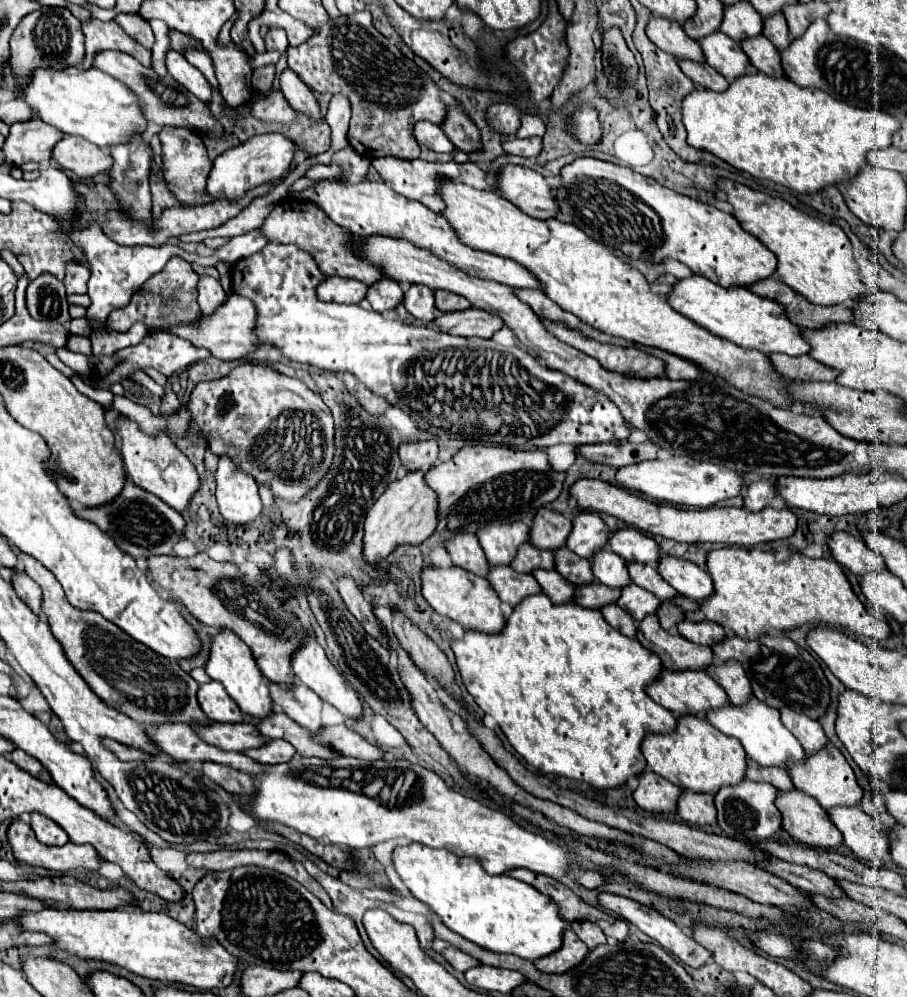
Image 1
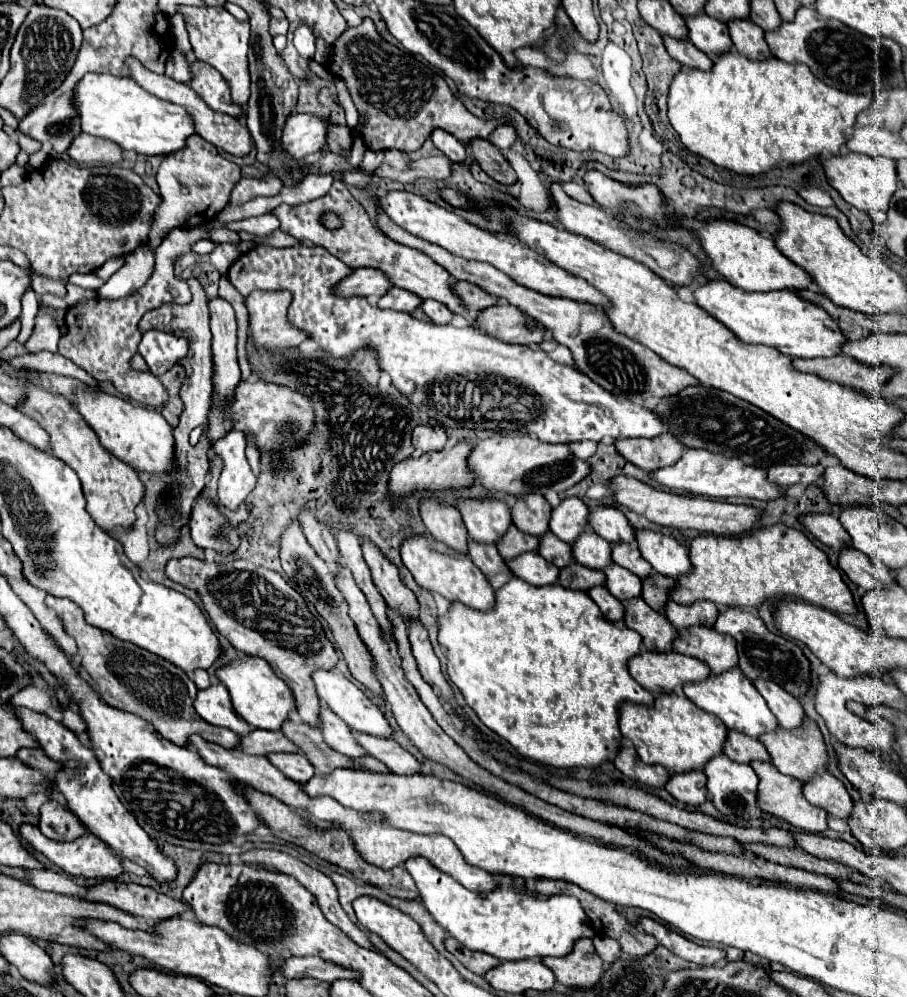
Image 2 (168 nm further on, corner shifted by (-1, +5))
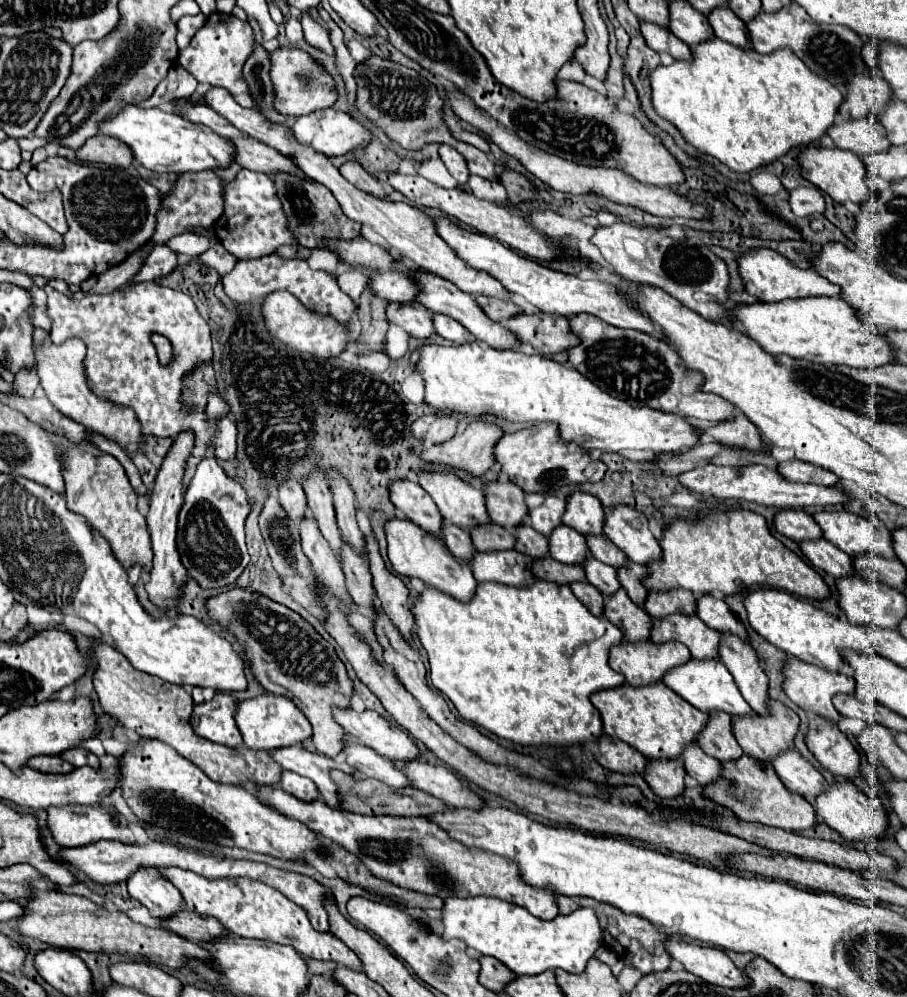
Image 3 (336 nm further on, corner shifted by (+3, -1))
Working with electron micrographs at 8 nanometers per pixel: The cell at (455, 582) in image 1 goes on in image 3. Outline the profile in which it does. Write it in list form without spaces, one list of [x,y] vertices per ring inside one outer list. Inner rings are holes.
[[[395,518],[395,520],[387,522],[385,532],[387,532],[387,542],[389,542],[389,548],[387,548],[389,560],[397,574],[409,576],[409,578],[419,578],[429,588],[447,592],[449,596],[457,598],[459,602],[471,602],[475,588],[477,588],[477,580],[465,562],[459,562],[453,558],[453,554],[447,550],[443,540],[423,532],[419,526],[415,526],[413,522],[409,522],[405,518]]]

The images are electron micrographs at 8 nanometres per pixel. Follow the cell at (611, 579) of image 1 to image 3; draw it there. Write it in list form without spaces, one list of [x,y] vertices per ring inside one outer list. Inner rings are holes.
[[[559,526],[549,536],[549,550],[551,556],[563,564],[585,564],[585,560],[589,560],[585,536],[569,526]]]

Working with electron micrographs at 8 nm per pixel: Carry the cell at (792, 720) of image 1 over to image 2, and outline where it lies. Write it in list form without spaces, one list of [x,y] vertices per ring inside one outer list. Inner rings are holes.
[[[763,678],[753,680],[753,686],[767,700],[767,706],[773,712],[773,716],[777,718],[779,726],[783,726],[787,730],[799,728],[805,714],[803,714],[803,708],[795,696],[785,692],[779,684],[775,684],[771,680],[763,680]]]

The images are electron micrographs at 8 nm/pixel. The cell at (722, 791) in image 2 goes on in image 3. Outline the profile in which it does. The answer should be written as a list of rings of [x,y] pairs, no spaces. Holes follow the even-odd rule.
[[[691,744],[685,748],[683,752],[683,760],[685,760],[685,770],[691,778],[695,778],[699,782],[699,786],[707,788],[719,780],[723,780],[723,772],[721,772],[721,762],[707,756],[697,744]]]

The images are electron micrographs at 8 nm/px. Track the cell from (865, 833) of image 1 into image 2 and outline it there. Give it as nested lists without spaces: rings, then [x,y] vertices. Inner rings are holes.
[[[819,772],[819,776],[813,776],[811,780],[807,780],[807,784],[803,782],[803,796],[811,804],[825,808],[827,814],[839,816],[843,820],[847,820],[853,808],[853,800],[847,794],[843,782],[829,772]]]

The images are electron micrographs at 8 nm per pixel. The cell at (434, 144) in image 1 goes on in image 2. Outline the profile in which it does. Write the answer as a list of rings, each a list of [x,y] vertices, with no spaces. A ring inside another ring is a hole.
[[[435,130],[435,132],[431,134],[431,140],[433,140],[433,144],[435,144],[453,164],[465,164],[465,162],[467,162],[465,146],[459,144],[459,140],[455,140],[449,132]]]

